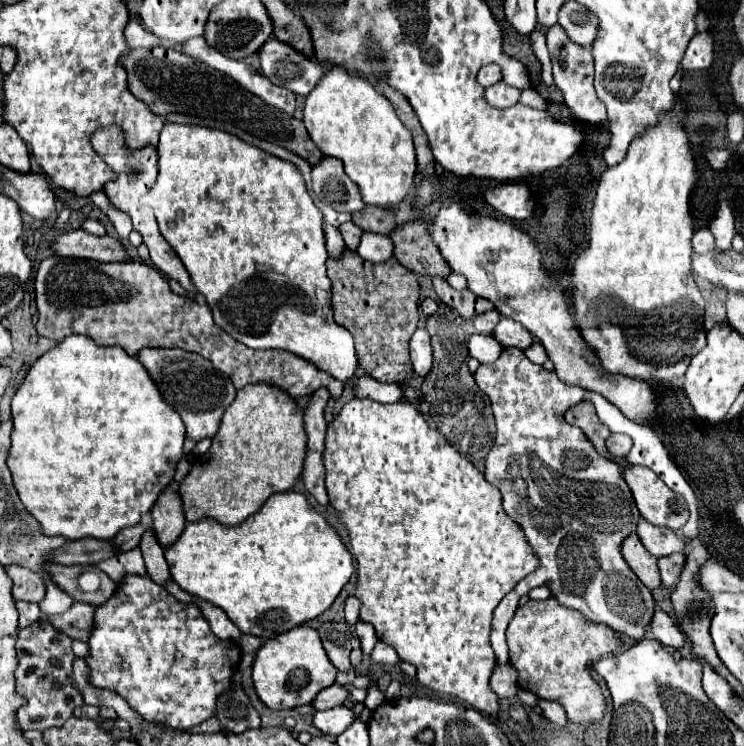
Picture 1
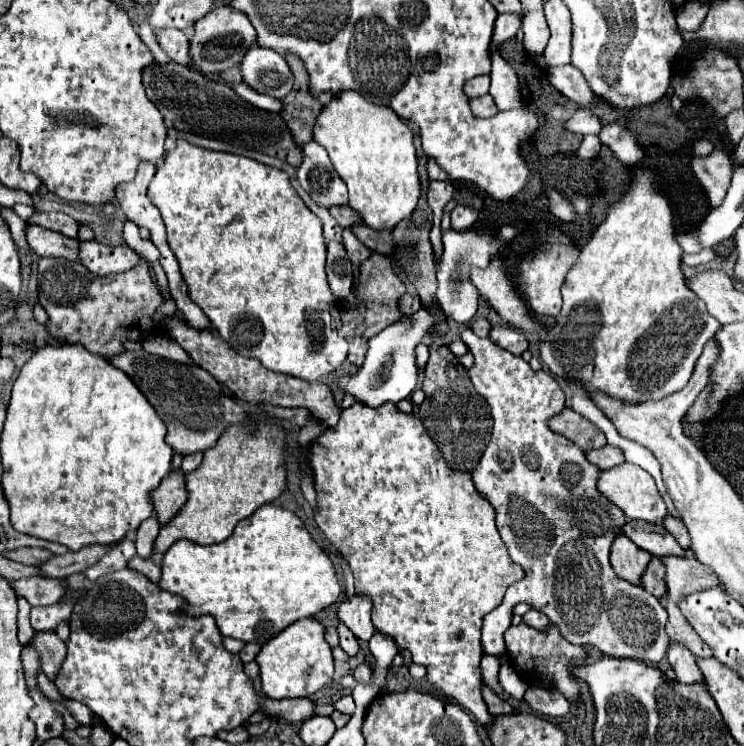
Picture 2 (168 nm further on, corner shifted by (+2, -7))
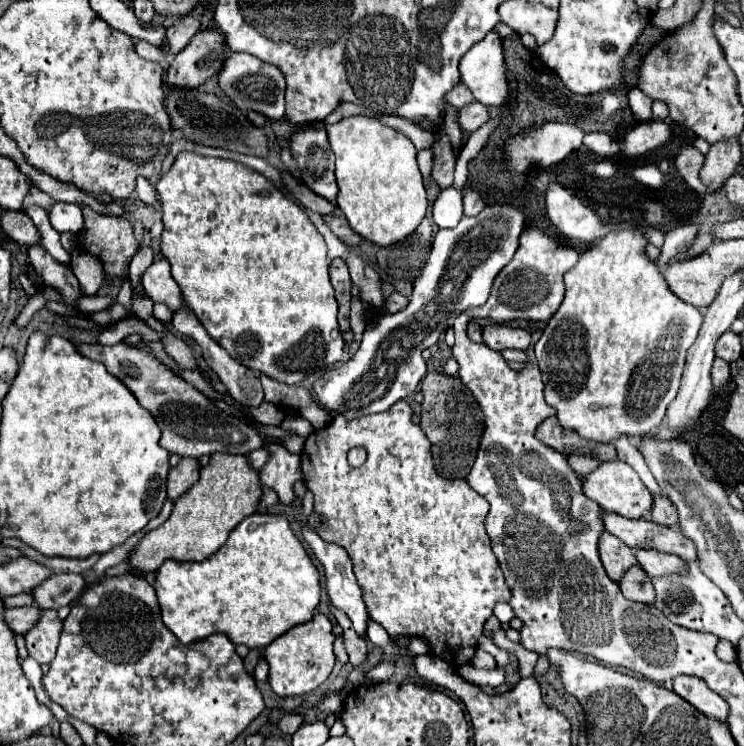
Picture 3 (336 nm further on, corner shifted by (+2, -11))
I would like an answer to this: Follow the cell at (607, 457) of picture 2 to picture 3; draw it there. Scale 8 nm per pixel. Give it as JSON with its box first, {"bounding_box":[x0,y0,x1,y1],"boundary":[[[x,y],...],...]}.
{"bounding_box":[568,454,600,478],"boundary":[[[572,454],[572,456],[568,456],[568,464],[582,478],[584,474],[590,474],[594,468],[598,468],[600,462],[596,458],[590,458],[590,456],[576,456],[576,454]]]}

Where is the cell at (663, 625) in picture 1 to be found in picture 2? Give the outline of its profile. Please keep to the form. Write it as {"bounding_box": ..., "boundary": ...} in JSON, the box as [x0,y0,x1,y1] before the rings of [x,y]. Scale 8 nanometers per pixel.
{"bounding_box":[666,644,702,684],"boundary":[[[670,644],[666,660],[670,662],[670,666],[676,670],[676,680],[684,682],[684,684],[692,684],[692,682],[702,682],[702,672],[696,666],[696,658],[694,654],[684,648],[682,644]]]}

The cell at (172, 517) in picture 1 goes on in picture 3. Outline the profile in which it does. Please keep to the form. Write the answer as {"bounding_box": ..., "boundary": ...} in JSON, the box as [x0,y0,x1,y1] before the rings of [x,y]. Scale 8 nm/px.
{"bounding_box":[168,458,200,498],"boundary":[[[180,458],[178,466],[170,468],[168,474],[168,498],[180,498],[194,482],[198,482],[200,462],[196,458]]]}

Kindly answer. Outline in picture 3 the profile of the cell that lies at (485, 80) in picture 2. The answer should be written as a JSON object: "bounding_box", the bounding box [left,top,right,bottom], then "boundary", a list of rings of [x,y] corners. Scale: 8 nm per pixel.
{"bounding_box":[444,84,474,108],"boundary":[[[456,84],[456,86],[454,86],[454,88],[444,96],[444,102],[446,102],[448,106],[462,108],[462,106],[466,106],[466,104],[474,102],[474,98],[472,98],[472,94],[470,94],[470,92],[466,92],[464,84]]]}

